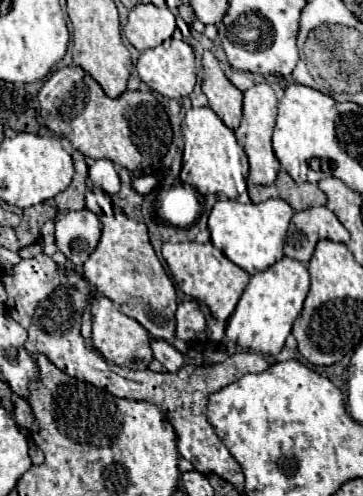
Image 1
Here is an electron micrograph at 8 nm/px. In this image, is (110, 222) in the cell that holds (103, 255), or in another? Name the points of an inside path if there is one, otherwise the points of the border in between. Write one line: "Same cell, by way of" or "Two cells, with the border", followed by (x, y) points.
Same cell, by way of (106, 239)

